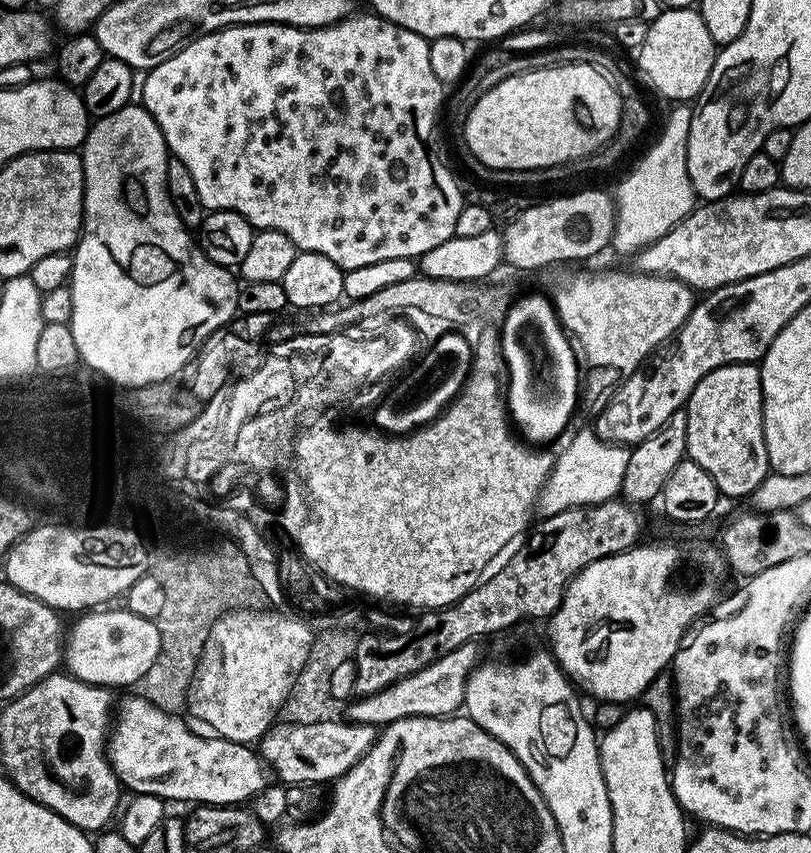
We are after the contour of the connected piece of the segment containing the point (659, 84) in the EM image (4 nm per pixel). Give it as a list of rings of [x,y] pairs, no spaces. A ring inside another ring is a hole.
[[[665,7],[648,25],[646,42],[638,50],[644,76],[672,102],[692,102],[703,92],[716,61],[718,46],[706,30],[699,11],[691,8]]]

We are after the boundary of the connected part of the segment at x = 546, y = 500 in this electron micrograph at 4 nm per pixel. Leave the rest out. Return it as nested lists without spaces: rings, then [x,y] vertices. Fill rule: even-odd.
[[[595,431],[580,432],[560,452],[560,457],[555,457],[552,471],[548,473],[548,480],[540,492],[538,512],[544,518],[551,518],[567,508],[583,508],[586,504],[601,504],[607,500],[617,499],[621,495],[620,487],[622,478],[626,478],[626,462],[629,449],[618,444],[607,444],[602,438],[598,438]]]

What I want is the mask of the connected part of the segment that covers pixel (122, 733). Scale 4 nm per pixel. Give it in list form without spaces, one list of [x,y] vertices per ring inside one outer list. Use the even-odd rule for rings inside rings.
[[[139,694],[126,697],[121,704],[119,701],[106,751],[116,777],[127,791],[129,788],[129,793],[154,795],[165,802],[193,800],[191,803],[196,806],[240,806],[269,787],[269,769],[249,745],[235,744],[229,740],[213,738],[211,735],[199,736],[198,733],[191,732],[180,719],[179,715],[164,712]]]

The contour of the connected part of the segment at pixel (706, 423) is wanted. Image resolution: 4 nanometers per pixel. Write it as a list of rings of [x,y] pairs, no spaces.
[[[727,364],[706,374],[706,378],[702,378],[698,386],[694,386],[694,394],[690,394],[686,411],[687,459],[702,466],[702,470],[706,470],[710,478],[714,478],[714,486],[721,497],[751,497],[756,487],[770,475],[764,441],[764,395],[759,367],[756,364]]]

